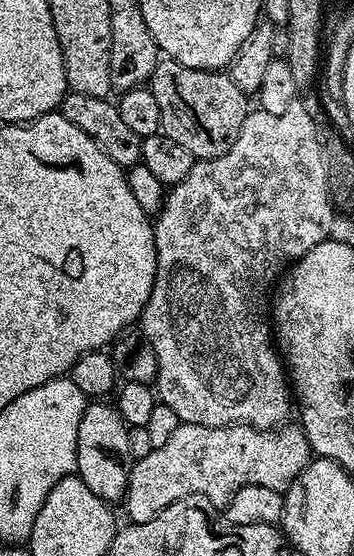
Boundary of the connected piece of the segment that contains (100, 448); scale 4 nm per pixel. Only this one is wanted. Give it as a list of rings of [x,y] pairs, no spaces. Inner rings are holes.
[[[107,401],[88,402],[77,429],[77,461],[75,471],[85,485],[110,505],[127,494],[133,460],[129,453],[129,428],[119,412]]]

